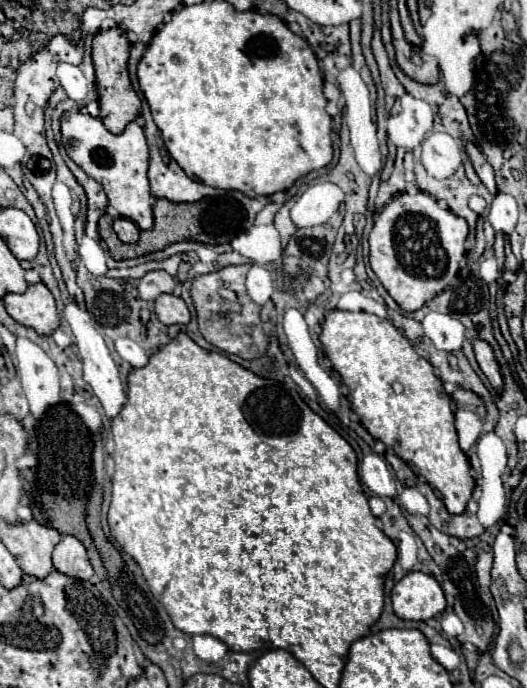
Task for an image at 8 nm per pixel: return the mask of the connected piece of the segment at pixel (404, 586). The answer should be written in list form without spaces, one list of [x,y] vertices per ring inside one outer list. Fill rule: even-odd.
[[[408,572],[392,588],[394,614],[402,620],[436,618],[446,608],[446,598],[440,584],[424,572]]]

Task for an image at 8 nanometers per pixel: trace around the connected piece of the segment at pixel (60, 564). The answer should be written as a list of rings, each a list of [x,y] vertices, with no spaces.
[[[64,536],[60,540],[60,544],[54,548],[52,560],[54,568],[70,578],[90,580],[94,574],[86,556],[86,548],[74,536]]]

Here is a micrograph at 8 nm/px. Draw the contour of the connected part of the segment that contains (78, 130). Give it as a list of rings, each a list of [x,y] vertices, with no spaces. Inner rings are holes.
[[[64,112],[60,118],[62,142],[68,156],[98,184],[104,186],[110,206],[122,216],[132,220],[140,230],[150,230],[152,218],[152,194],[148,186],[148,144],[142,128],[130,122],[122,134],[110,134],[98,118],[82,112]]]

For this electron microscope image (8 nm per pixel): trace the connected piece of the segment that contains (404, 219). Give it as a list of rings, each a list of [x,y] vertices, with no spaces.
[[[396,194],[382,212],[374,216],[374,228],[368,236],[370,244],[370,268],[386,288],[386,292],[394,298],[394,302],[404,312],[416,312],[420,310],[428,300],[432,300],[436,294],[448,288],[450,280],[458,274],[460,262],[466,256],[466,236],[468,236],[468,224],[464,218],[454,216],[450,210],[444,210],[438,206],[438,202],[426,194]]]

